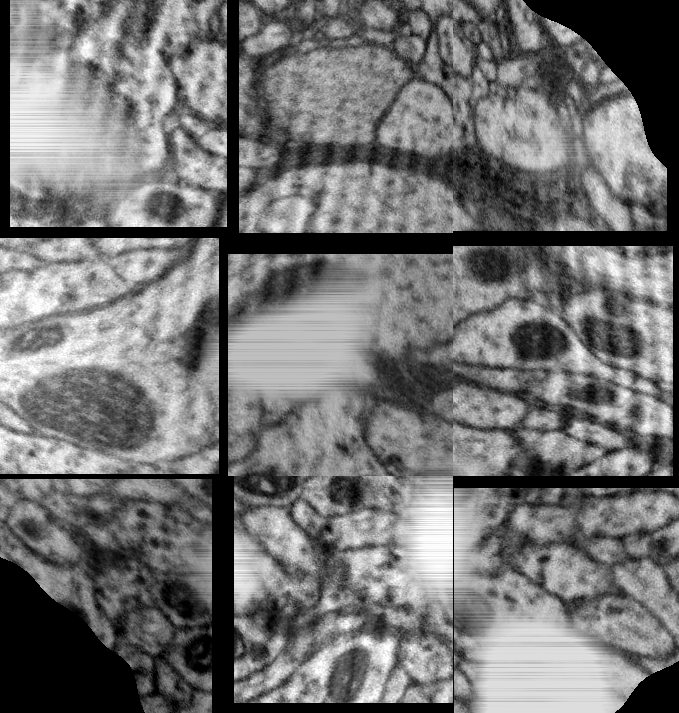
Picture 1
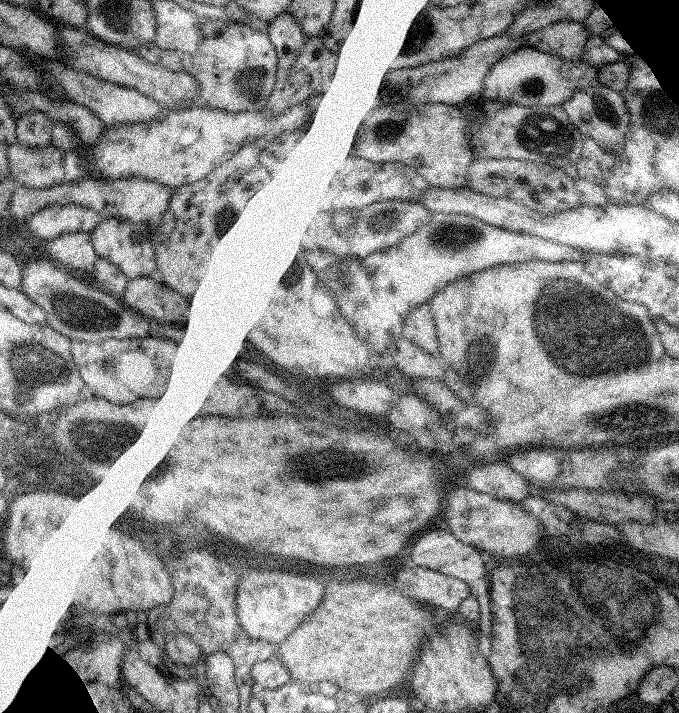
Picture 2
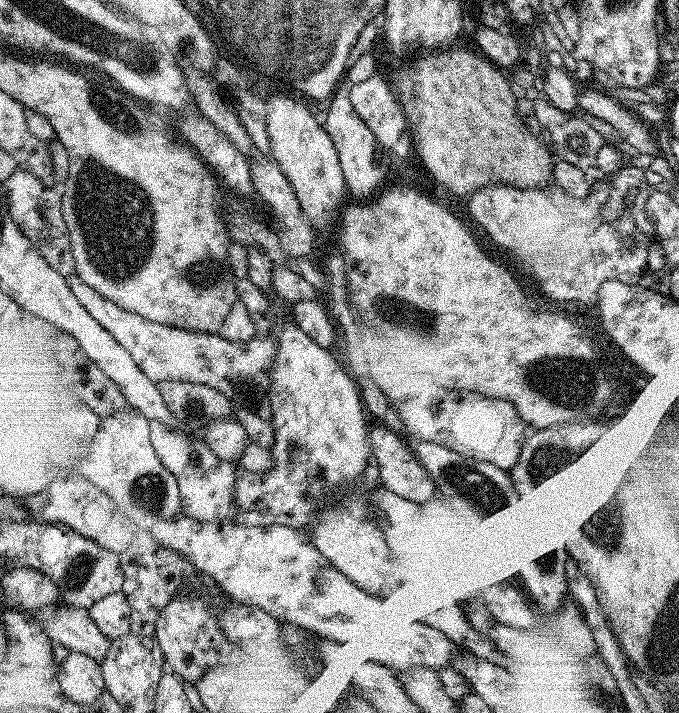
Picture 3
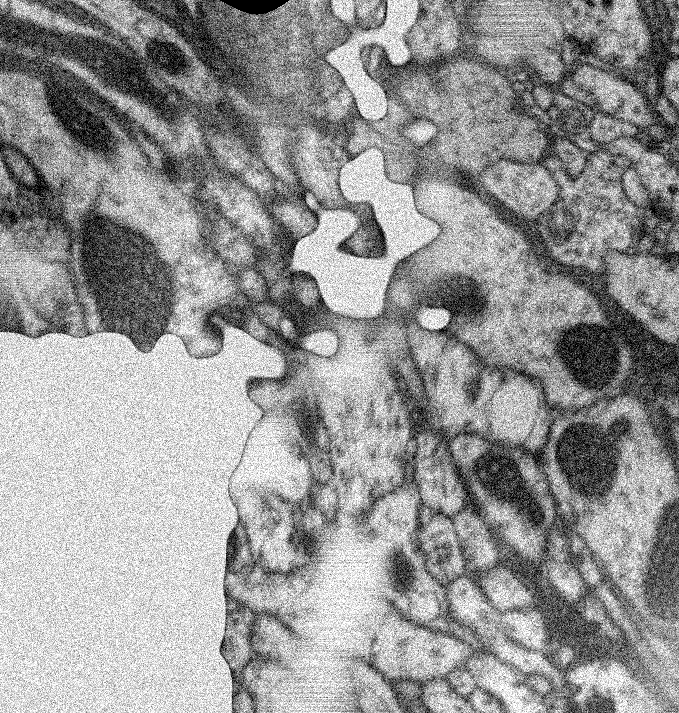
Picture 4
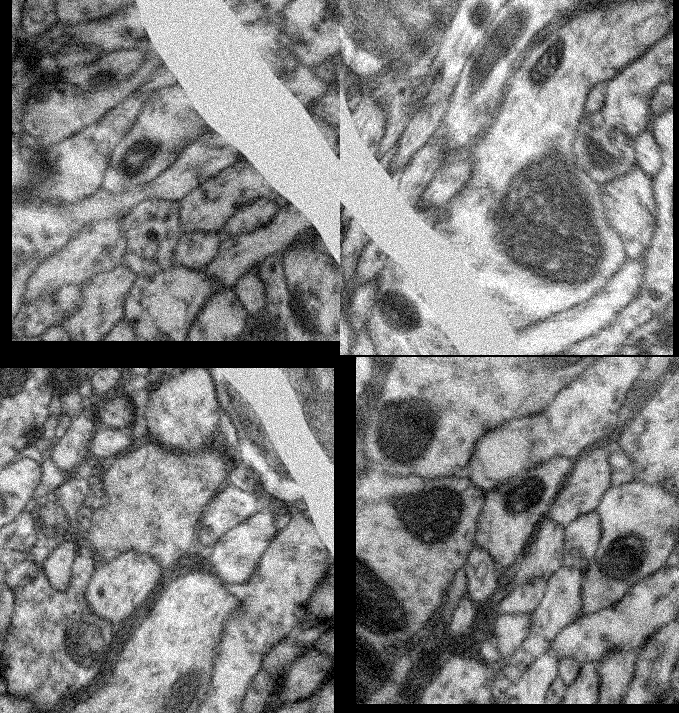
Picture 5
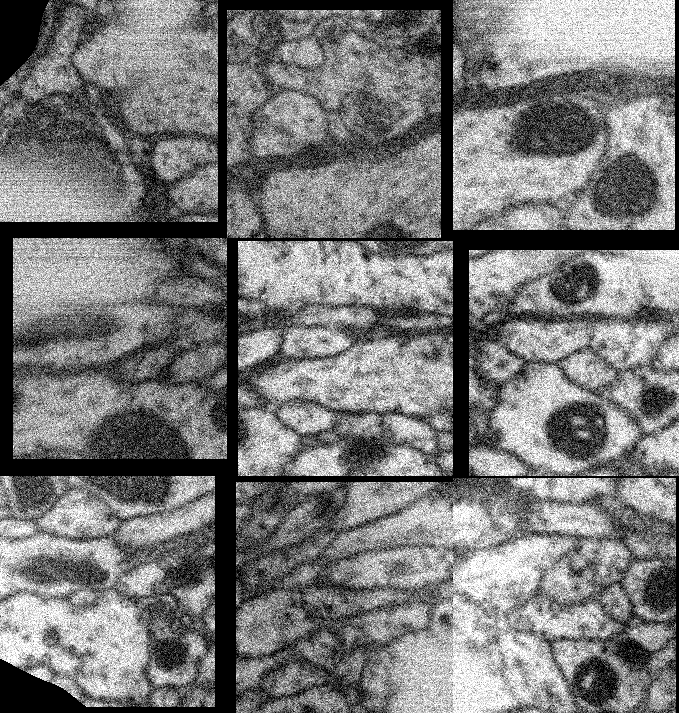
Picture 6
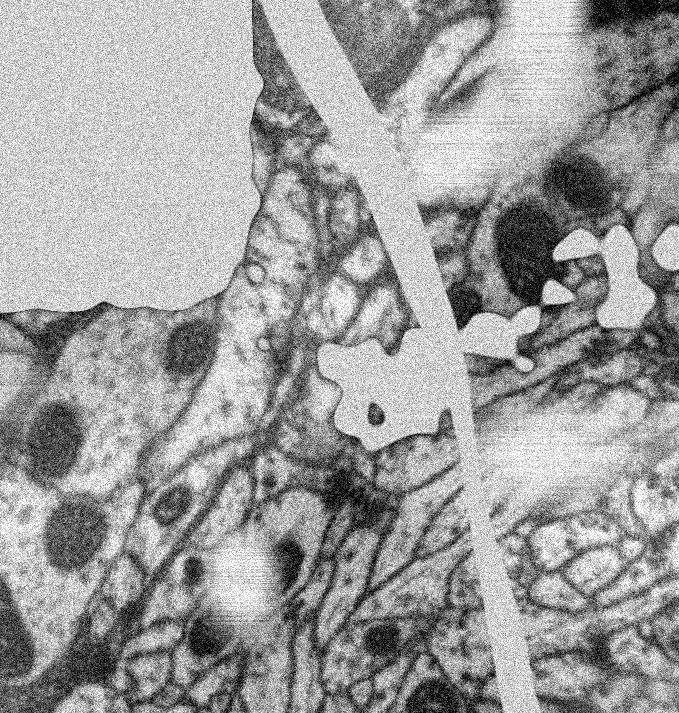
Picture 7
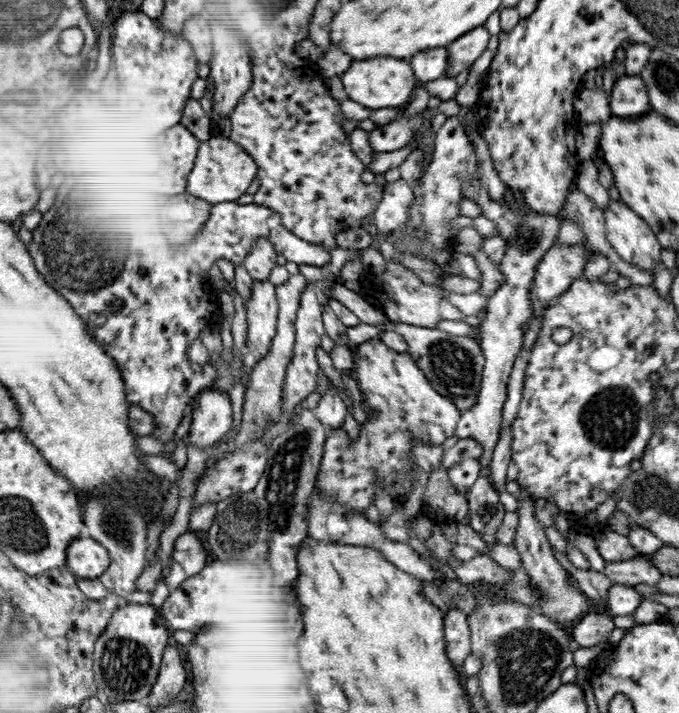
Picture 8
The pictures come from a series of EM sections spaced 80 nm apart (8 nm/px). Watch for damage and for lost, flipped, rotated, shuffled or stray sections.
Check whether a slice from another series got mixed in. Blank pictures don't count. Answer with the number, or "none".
8

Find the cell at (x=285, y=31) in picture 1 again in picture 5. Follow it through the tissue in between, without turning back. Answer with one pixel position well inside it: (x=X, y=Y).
(x=108, y=440)

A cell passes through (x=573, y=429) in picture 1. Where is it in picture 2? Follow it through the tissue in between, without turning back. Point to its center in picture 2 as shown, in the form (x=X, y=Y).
(x=76, y=250)

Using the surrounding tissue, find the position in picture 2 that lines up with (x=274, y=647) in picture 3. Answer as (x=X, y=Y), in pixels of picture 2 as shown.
(x=149, y=86)

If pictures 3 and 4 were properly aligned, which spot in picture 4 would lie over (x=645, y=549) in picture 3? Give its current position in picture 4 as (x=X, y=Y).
(x=631, y=487)

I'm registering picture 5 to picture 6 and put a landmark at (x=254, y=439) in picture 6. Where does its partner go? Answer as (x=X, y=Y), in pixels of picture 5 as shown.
(x=396, y=342)

